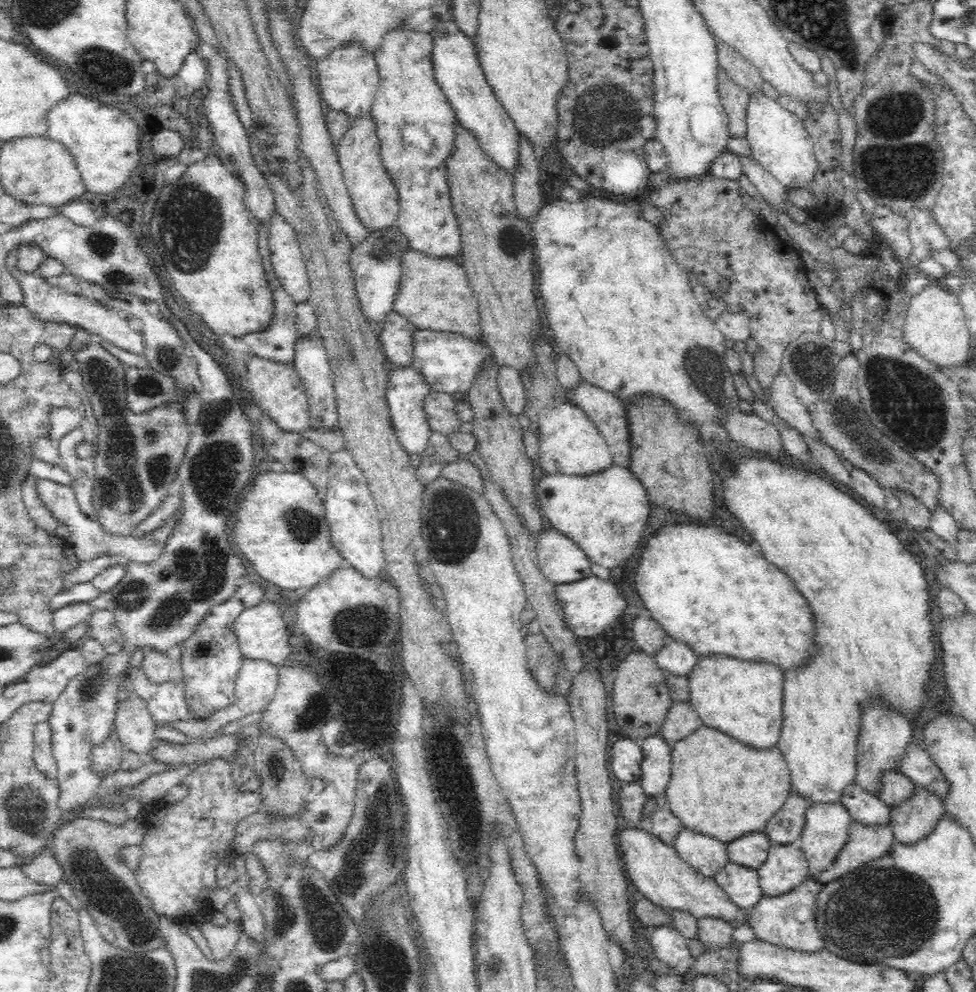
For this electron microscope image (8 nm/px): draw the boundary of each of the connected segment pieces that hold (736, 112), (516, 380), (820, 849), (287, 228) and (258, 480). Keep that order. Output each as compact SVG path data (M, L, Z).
M718 66L718 96L720 96L720 104L728 116L728 130L730 134L738 134L744 136L746 134L746 126L744 126L744 118L746 118L746 102L748 102L748 94L744 88L740 88L722 66Z
M510 364L498 366L498 386L506 406L514 412L514 416L520 416L526 408L526 388L520 370Z
M820 800L806 806L798 844L806 852L810 872L824 870L832 862L834 854L846 842L850 818L848 808L840 800Z
M278 212L268 226L268 246L282 290L292 298L294 304L306 304L314 288L310 284L310 274L298 244L298 234Z
M280 468L272 472L262 472L252 476L252 486L244 492L244 498L238 502L238 510L232 516L234 522L226 526L230 530L230 544L238 558L248 560L260 578L280 586L280 588L312 588L324 576L336 572L344 566L344 560L330 544L330 524L324 510L324 500L318 498L314 486L302 472L282 472Z

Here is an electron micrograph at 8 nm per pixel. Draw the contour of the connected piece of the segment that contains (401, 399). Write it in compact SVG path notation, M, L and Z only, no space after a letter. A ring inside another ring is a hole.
M410 366L408 368L392 368L390 370L384 398L386 398L386 406L388 406L388 414L390 414L390 426L394 430L396 442L408 456L420 454L428 446L432 430L430 430L430 426L426 422L426 416L422 412L422 400L424 400L424 396L430 390L432 388L428 384L424 384L422 376L418 372L414 372Z

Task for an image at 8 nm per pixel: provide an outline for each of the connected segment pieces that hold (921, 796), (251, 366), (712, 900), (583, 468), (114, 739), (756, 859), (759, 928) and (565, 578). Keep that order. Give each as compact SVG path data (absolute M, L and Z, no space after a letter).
M912 782L910 796L890 806L888 824L892 826L896 840L914 842L928 834L944 812L946 808L938 794L920 782Z
M250 358L244 362L246 374L248 374L248 386L252 396L258 400L258 406L262 412L276 422L278 428L284 432L296 432L302 434L310 430L310 418L306 412L306 396L304 388L300 386L300 378L296 374L296 364L278 364L272 360L262 360L262 358Z
M634 824L618 832L616 844L620 856L624 858L624 870L628 878L644 894L646 900L654 902L660 908L688 912L694 918L712 916L712 918L722 918L726 922L738 920L740 908L728 900L728 896L722 892L722 888L718 888L718 884L712 878L696 872L688 862L684 862L672 844L660 840L658 836L646 830L634 828Z
M556 402L548 408L542 408L536 412L538 414L538 430L536 430L536 438L540 440L538 446L538 462L540 468L546 474L592 474L592 472L600 472L604 468L610 468L614 464L612 452L606 444L606 440L602 438L602 434L598 432L598 428L594 426L594 422L586 416L586 412L572 404L572 402Z
M112 718L110 732L100 742L90 746L90 754L88 754L90 772L94 772L102 782L108 776L120 772L120 760L122 760L122 752L124 750L126 750L126 746L120 740L116 720Z
M762 830L762 832L744 832L732 840L726 842L726 852L728 858L736 864L744 864L750 868L758 868L768 854L768 846L770 846L770 836Z
M814 878L802 880L788 892L782 892L778 896L766 896L762 892L762 898L746 910L746 920L744 920L744 930L748 936L766 940L770 944L782 946L782 948L794 948L794 950L804 950L804 952L814 952L822 948L822 938L816 932L814 924L814 912L816 912L816 892L822 888L820 882Z
M558 530L542 532L536 542L538 568L552 584L574 584L586 576L592 576L592 560L584 550Z

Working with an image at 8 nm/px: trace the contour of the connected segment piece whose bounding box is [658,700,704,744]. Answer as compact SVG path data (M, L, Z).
M672 702L658 732L660 736L664 736L670 744L688 736L690 732L694 732L702 722L702 718L694 712L694 708L690 706L690 702Z

